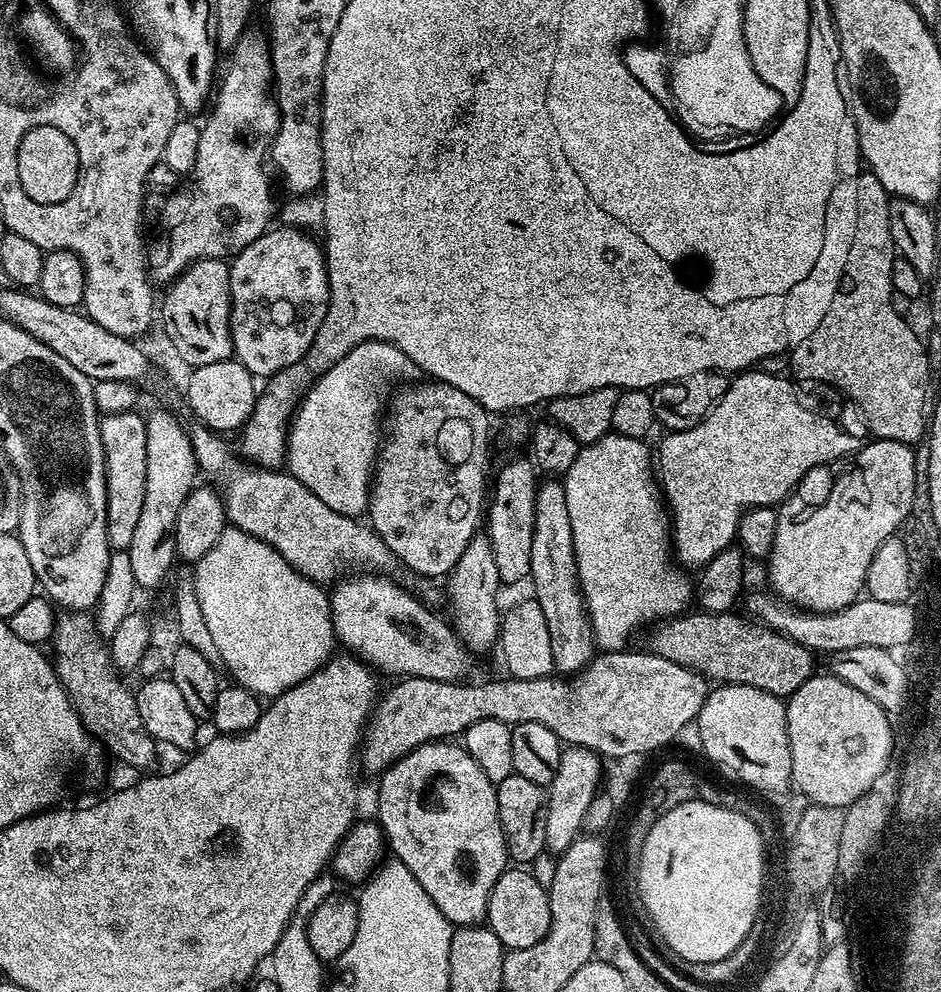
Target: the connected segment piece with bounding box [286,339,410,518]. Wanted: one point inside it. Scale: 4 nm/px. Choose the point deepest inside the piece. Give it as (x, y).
(340, 413)

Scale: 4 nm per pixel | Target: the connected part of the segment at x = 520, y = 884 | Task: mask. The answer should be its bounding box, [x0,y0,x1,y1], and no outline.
[487,866,552,949]

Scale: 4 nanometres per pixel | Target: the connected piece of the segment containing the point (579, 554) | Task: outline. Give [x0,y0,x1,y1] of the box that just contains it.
[562,435,694,652]

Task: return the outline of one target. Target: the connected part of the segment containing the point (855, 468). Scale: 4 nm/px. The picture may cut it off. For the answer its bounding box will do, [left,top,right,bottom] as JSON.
[766,439,913,612]

